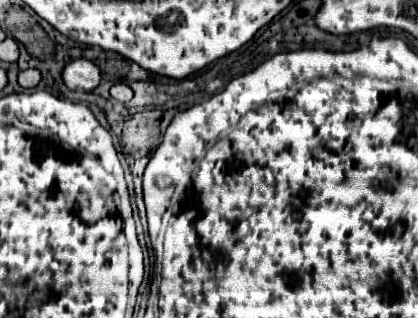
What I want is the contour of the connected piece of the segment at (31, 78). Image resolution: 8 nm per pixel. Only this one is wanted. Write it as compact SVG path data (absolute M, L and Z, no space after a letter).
M25 69L19 73L19 85L23 89L35 89L41 83L41 73L37 69Z

